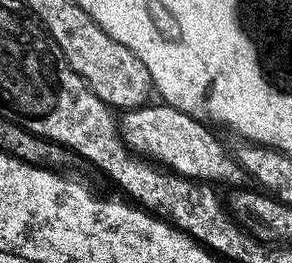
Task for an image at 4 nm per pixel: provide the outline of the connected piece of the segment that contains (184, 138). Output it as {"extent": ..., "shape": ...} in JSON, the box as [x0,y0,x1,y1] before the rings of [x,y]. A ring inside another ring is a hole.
{"extent":[119,103,244,183],"shape":[[[148,103],[125,110],[119,134],[134,151],[146,154],[167,170],[191,179],[211,183],[234,183],[244,177],[243,168],[226,151],[223,143],[200,121],[183,108],[165,103]],[[220,182],[220,183],[219,183]]]}

